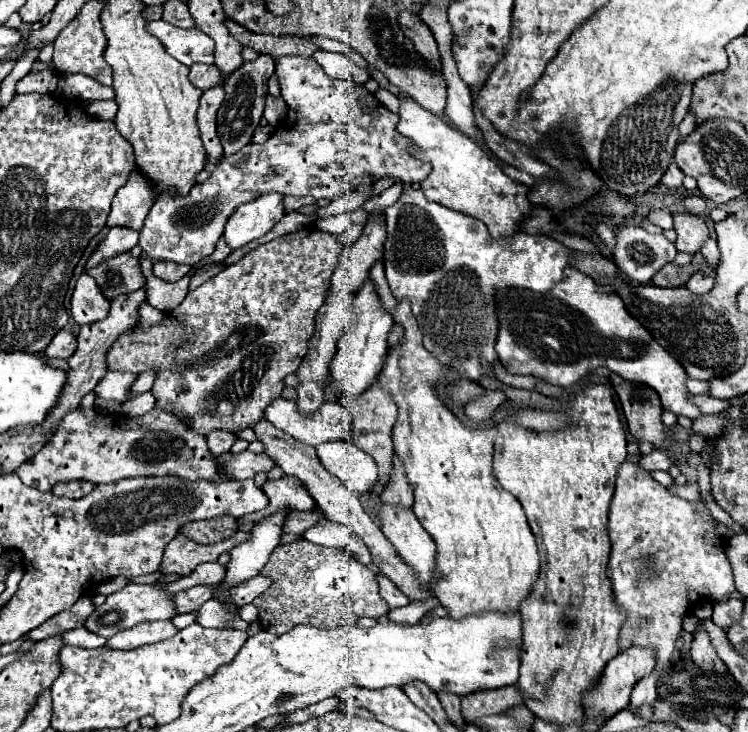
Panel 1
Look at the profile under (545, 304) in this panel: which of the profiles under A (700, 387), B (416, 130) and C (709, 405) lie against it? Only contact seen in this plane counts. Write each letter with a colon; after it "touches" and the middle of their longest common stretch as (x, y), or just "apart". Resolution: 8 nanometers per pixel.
A: touches (687, 388)
B: apart
C: touches (697, 405)

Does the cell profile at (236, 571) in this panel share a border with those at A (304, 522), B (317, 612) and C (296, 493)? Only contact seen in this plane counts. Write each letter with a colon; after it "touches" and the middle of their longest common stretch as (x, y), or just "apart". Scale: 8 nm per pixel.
A: touches (283, 522)
B: touches (268, 557)
C: touches (269, 516)

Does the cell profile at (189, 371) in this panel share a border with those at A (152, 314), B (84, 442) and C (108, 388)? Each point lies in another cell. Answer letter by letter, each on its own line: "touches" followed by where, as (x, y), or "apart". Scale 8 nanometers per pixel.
A: touches (152, 325)
B: touches (181, 419)
C: touches (123, 371)

